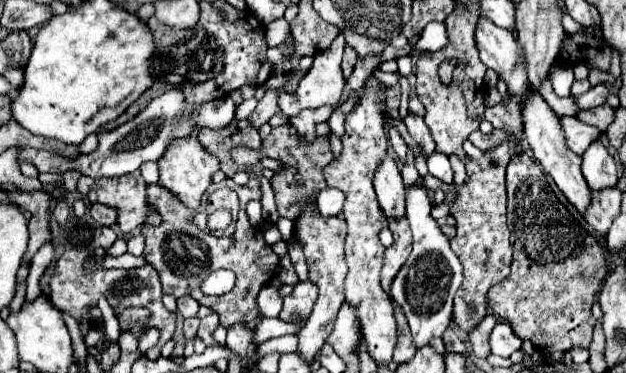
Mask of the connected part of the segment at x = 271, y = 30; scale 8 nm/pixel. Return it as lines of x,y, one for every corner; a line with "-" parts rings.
285,18
275,20
275,22
271,22
271,24
267,26
267,44
269,44
271,48
281,46
281,44
287,46
287,48
285,48
285,58
283,58
283,72
291,72
289,60
291,60
291,56
295,54
295,46
293,46
293,36
289,34
289,22
287,22

